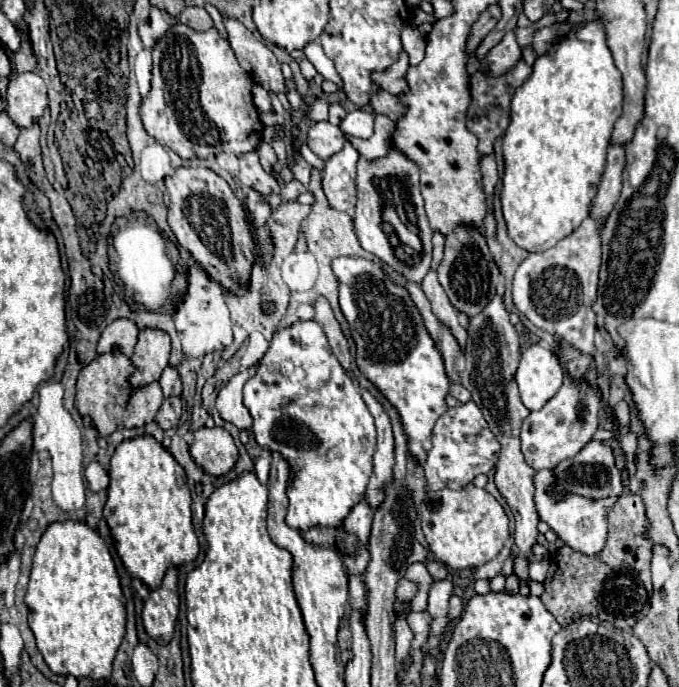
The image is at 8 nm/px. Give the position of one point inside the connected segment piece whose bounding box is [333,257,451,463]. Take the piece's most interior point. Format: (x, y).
(394, 350)

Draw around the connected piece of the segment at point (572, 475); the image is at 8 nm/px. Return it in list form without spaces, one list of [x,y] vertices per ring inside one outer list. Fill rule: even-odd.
[[[589,441],[575,457],[561,461],[555,469],[555,487],[551,489],[553,499],[561,499],[563,495],[583,495],[587,499],[605,499],[611,495],[627,495],[629,489],[621,481],[621,473],[615,467],[613,451],[603,445],[603,441]]]

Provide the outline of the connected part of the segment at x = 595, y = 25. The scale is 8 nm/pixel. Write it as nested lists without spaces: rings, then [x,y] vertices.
[[[595,19],[573,35],[563,37],[549,55],[539,57],[533,63],[531,77],[515,91],[511,101],[511,123],[503,135],[505,173],[501,203],[507,233],[521,249],[529,253],[547,251],[559,239],[571,235],[587,217],[587,207],[591,207],[591,199],[595,199],[599,187],[599,175],[603,175],[613,123],[621,115],[621,87],[621,73],[605,43],[603,23]]]

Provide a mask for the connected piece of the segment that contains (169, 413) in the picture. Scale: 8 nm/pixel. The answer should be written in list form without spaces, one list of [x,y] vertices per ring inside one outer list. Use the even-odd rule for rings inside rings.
[[[167,397],[157,413],[157,423],[163,427],[163,429],[173,429],[177,427],[179,423],[179,417],[181,417],[181,397]]]

